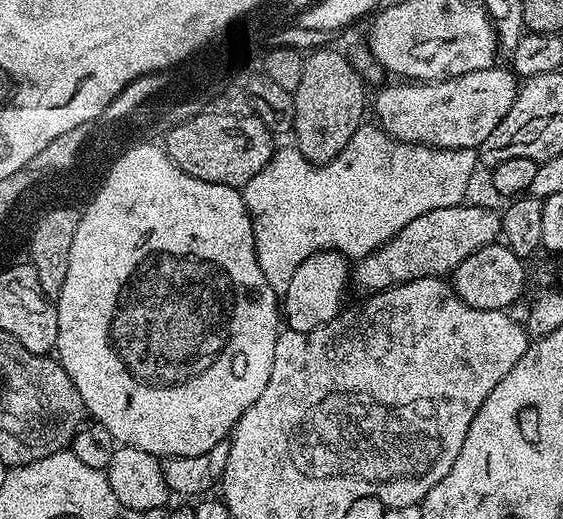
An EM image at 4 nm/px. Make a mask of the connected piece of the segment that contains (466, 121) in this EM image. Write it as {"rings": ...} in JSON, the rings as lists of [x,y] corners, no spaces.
{"rings":[[[494,66],[487,70],[475,70],[471,74],[452,76],[449,80],[432,82],[393,82],[390,88],[385,88],[377,97],[372,97],[371,112],[377,115],[376,123],[381,131],[403,144],[427,144],[431,148],[476,148],[507,118],[507,110],[517,97],[519,80],[512,71]]]}

